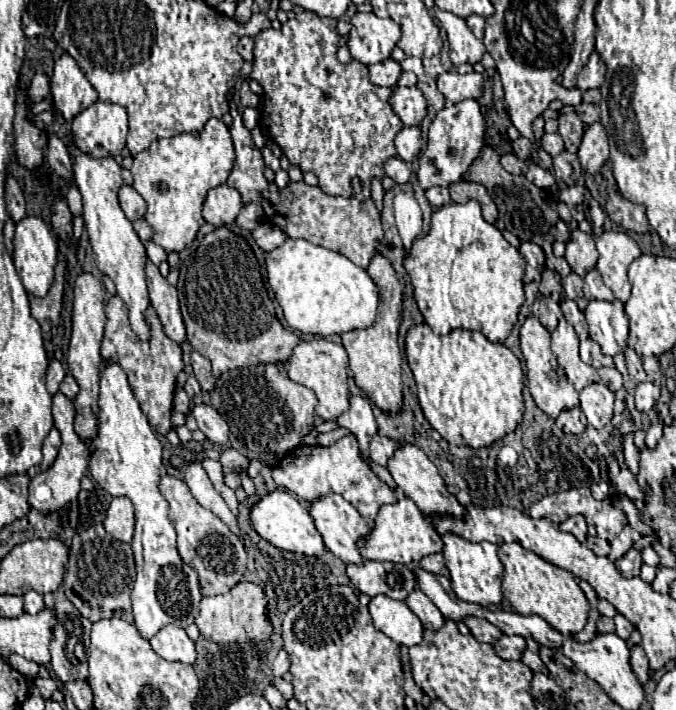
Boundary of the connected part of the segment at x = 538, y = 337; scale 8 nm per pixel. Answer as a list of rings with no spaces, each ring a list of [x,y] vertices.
[[[529,316],[525,320],[525,324],[521,326],[521,350],[523,350],[523,356],[527,360],[529,392],[535,400],[535,404],[545,414],[549,414],[551,418],[557,418],[559,412],[579,406],[579,392],[575,388],[569,388],[565,374],[557,374],[557,360],[553,358],[553,352],[549,348],[549,336],[551,334],[547,332],[547,328],[535,316]]]

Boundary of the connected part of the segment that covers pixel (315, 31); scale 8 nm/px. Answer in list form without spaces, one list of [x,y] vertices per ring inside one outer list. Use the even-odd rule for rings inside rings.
[[[301,12],[293,20],[287,20],[279,30],[263,30],[255,36],[255,62],[251,78],[263,86],[263,106],[261,106],[261,126],[269,140],[273,140],[287,160],[301,168],[301,172],[313,172],[319,180],[319,188],[329,196],[355,196],[359,202],[369,200],[371,180],[381,180],[385,176],[385,160],[397,156],[393,138],[403,128],[403,122],[393,112],[389,96],[393,88],[383,88],[371,84],[367,76],[367,66],[359,62],[341,64],[337,60],[337,20],[319,18],[313,12]],[[359,176],[363,190],[353,194],[351,178]]]

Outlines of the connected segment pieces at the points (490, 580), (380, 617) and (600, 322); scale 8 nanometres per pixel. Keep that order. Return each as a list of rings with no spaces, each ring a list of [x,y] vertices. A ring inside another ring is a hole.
[[[443,534],[441,538],[445,542],[443,556],[445,556],[445,564],[449,568],[453,590],[455,590],[457,598],[461,598],[465,602],[475,602],[481,606],[499,604],[503,600],[503,592],[501,592],[503,564],[499,560],[499,546],[491,544],[491,542],[473,544],[473,542],[463,540],[457,534]]]
[[[373,596],[369,602],[369,614],[377,630],[387,634],[393,642],[403,646],[415,646],[423,638],[423,626],[419,618],[401,602],[389,596]]]
[[[591,300],[585,310],[589,336],[601,346],[601,352],[615,356],[625,350],[629,320],[619,302]]]

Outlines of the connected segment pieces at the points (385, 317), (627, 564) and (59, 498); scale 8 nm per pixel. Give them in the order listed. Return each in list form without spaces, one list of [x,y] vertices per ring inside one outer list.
[[[377,254],[369,268],[369,276],[379,288],[379,310],[377,310],[377,324],[367,330],[351,330],[341,336],[343,346],[349,354],[349,368],[353,372],[355,384],[371,398],[371,402],[383,410],[385,414],[397,414],[403,406],[402,382],[402,351],[398,344],[398,330],[403,312],[403,292],[399,278],[391,266],[391,262]]]
[[[631,548],[623,558],[615,562],[615,566],[625,578],[633,578],[633,576],[640,576],[642,563],[641,551]]]
[[[57,392],[53,396],[53,418],[55,418],[55,428],[59,430],[61,440],[63,440],[63,444],[59,448],[59,456],[47,472],[37,474],[29,484],[29,504],[33,508],[37,508],[39,512],[59,510],[65,504],[69,504],[69,500],[77,498],[77,494],[81,490],[81,478],[87,474],[87,466],[89,466],[87,444],[79,438],[79,434],[73,428],[73,424],[75,424],[75,404],[73,404],[71,398],[67,398],[61,392]]]

